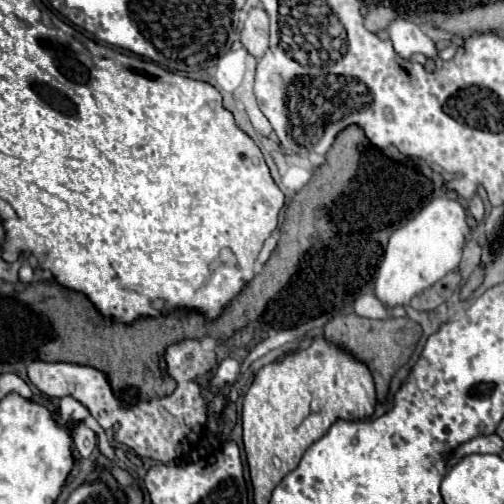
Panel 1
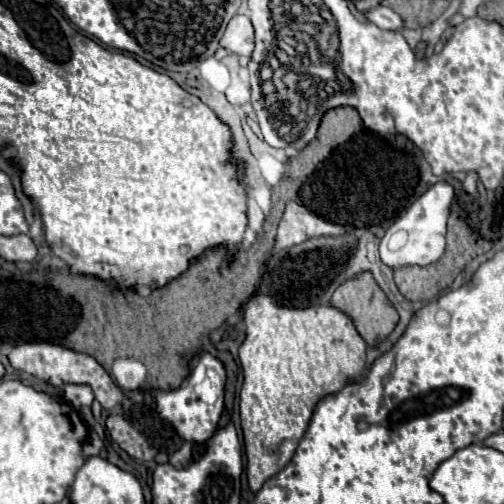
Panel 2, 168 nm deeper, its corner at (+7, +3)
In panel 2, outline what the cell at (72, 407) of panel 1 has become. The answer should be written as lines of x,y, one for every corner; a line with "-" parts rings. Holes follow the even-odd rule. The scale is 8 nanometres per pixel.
68,384
68,386
64,386
64,400
68,404
72,404
74,408
80,408
80,406
90,406
92,400
94,400
94,396
92,396
90,386

